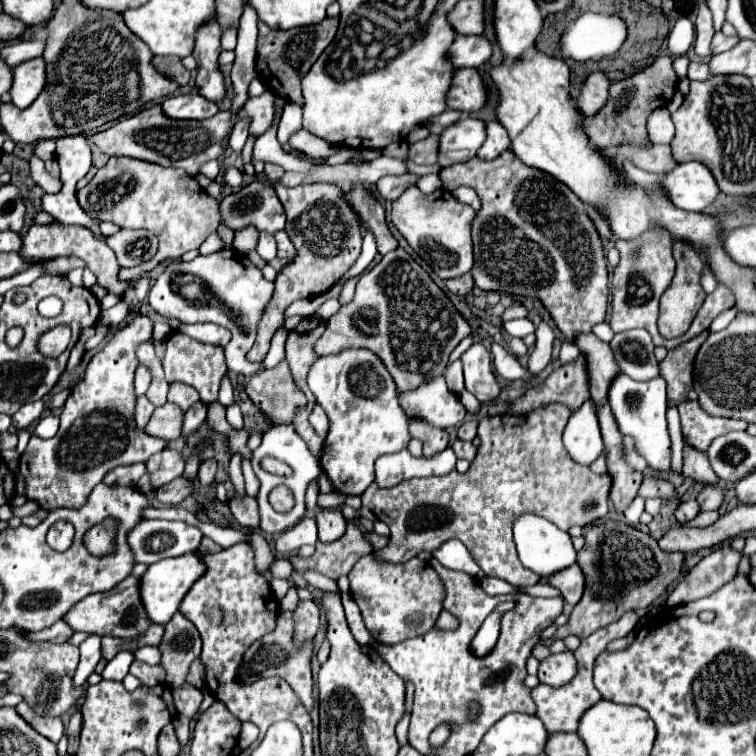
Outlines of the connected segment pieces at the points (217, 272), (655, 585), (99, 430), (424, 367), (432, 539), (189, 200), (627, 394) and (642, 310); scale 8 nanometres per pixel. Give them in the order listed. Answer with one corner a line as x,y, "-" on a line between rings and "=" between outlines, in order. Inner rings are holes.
223,249
207,257
195,257
193,261
187,263
187,271
183,269
185,265
177,259
167,265
167,269
161,273
154,286
149,291
149,303
161,317
165,319
179,319
181,323
217,323
223,325
225,329
231,331
233,341
225,347
225,357
227,357
227,368
237,374
255,374
258,372
260,363
252,363
245,359
245,353
253,347
255,337
257,337
257,325
263,315
263,309
267,307
267,301
271,301
273,295
273,283
263,277
263,273
247,259
247,255
235,251
235,249
=
609,519
589,527
585,533
585,547
577,553
577,565
587,579
585,593
573,607
567,625
557,629
557,639
565,639
567,635
577,635
579,639
589,637
599,627
617,621
629,609
651,607
679,579
683,553
663,553
657,541
647,533
631,529
623,521
=
140,314
134,321
117,332
103,351
89,359
85,377
69,393
59,415
59,433
53,439
31,435
27,449
19,459
19,473
27,483
27,497
37,501
41,509
81,509
87,503
91,489
101,483
111,469
147,461
153,453
165,447
163,439
153,439
135,425
133,413
137,397
133,375
139,365
135,347
149,340
151,318
=
395,249
387,253
381,259
381,263
377,263
369,273
361,275
357,283
355,299
343,305
327,321
327,329
323,337
319,337
319,343
315,343
315,353
329,355
329,353
339,353
341,349
347,349
347,347
369,349
381,357
385,367
391,371
391,377
395,379
397,389
403,391
403,389
417,389
419,385
423,385
423,381
431,381
431,377
443,375
449,363
451,351
469,333
471,333
469,321
453,307
449,297
435,285
429,273
407,251
=
551,403
537,411
525,415
497,415
485,417
479,421
479,439
483,441
475,461
471,463
467,473
451,471
443,477
413,477
401,481
391,489
381,489
375,483
367,487
361,495
363,507
371,509
375,517
389,525
393,531
391,545
379,551
379,557
391,563
403,563
415,557
419,551
435,551
449,539
459,539
469,553
475,557
479,567
489,577
499,577
517,587
531,587
539,583
539,575
525,569
517,557
515,541
513,541
513,521
523,513
535,513
539,517
549,519
563,531
569,531
573,525
589,525
597,519
603,519
609,511
609,493
611,493
611,473
595,475
589,467
575,465
571,457
567,457
567,449
563,447
561,435
567,425
571,409
563,403
=
111,157
97,171
97,175
81,191
77,191
77,199
89,217
113,221
123,229
135,227
159,235
157,263
167,257
181,257
181,253
191,249
199,249
199,245
219,227
221,221
219,201
207,195
183,169
165,169
161,165
129,157
-
127,191
131,193
127,195
=
627,375
615,377
609,389
609,405
613,405
613,415
623,435
633,437
635,451
647,461
653,475
675,473
671,467
671,437
667,431
667,395
665,395
665,381
663,377
655,377
651,381
635,381
=
647,233
641,239
633,239
633,241
617,239
615,247
621,253
621,261
615,267
613,281
611,281
611,305
613,305
611,319
609,319
611,329
615,333
627,331
627,329
637,329
637,327
647,329
653,337
653,343
661,345
665,349
673,349
673,347
685,343
687,339
699,335
703,331
703,327
691,327
683,337
677,337
677,339
665,339
657,331
657,303
675,275
673,253
671,253
671,249
661,247
661,235

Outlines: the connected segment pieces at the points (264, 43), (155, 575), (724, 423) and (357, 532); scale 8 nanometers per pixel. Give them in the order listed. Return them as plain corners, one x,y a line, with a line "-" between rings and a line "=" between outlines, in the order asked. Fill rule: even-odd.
325,19
317,23
315,27
299,27
299,29
289,29
289,31
275,31
269,29
267,25
259,23
259,39
257,39
257,57
265,59
267,69
271,75
281,83
287,101
297,103
303,107
303,95
301,95
301,79
305,73
311,69
311,65
317,61
317,57
323,53
323,49
333,41
337,33
339,19
=
185,553
175,559
163,559
163,561
157,561
155,565
149,565
147,573
141,577
141,597
143,597
145,609
149,613
149,619
153,623
161,623
161,625
171,621
171,617
177,613
183,597
189,593
191,585
199,577
203,577
205,569
207,569
207,565
203,565
203,559
199,559
195,553
=
683,401
683,405
679,405
679,415
685,441
699,451
707,451
707,445
717,435
733,429
747,429
747,423
741,419
711,417
709,413
703,413
699,401
=
347,523
347,531
339,541
333,543
317,543
317,551
311,557
299,557
289,555
285,557
295,571
303,573
305,569
315,569
331,579
339,579
341,575
347,575
355,561
363,555
369,555
373,551
373,545
365,539
363,531
355,523

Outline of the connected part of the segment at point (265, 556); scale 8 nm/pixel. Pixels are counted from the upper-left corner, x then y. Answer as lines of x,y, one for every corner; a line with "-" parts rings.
251,533
251,545
253,545
255,557
257,557
257,559
255,559
255,565
257,565
259,573
267,573
267,571
271,569
271,563
273,563
277,557
271,553
267,541
265,541
263,535
259,535
259,533

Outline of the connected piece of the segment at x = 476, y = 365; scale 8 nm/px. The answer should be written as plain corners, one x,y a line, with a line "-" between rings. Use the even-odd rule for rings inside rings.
473,343
463,355
463,373
465,373
465,389
471,391
481,403
489,403
497,399
499,385
491,365
491,353
483,347
483,343

